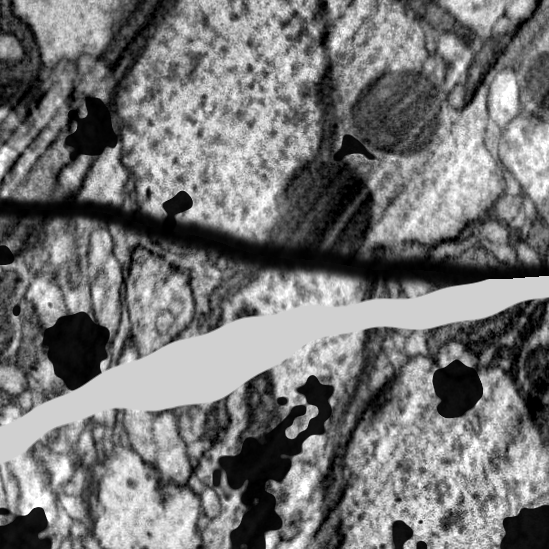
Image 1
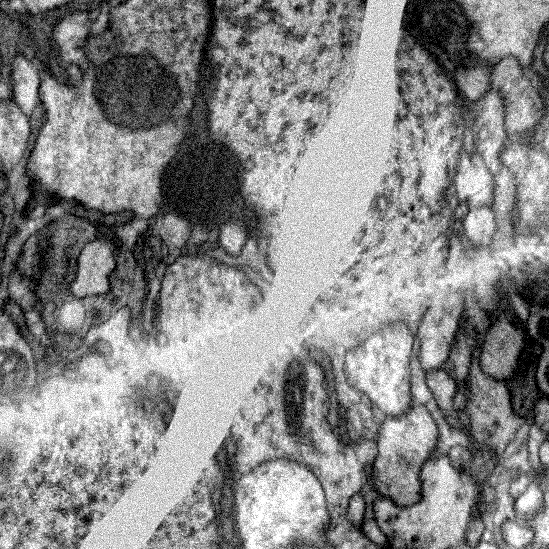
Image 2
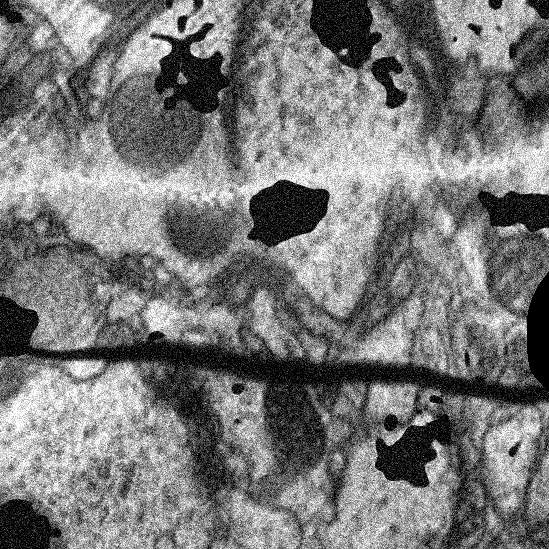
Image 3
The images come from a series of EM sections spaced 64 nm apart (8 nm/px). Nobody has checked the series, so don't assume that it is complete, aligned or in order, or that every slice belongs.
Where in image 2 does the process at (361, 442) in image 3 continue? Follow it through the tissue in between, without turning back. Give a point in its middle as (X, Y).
(418, 534)

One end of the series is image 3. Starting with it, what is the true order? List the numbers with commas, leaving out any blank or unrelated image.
3, 1, 2

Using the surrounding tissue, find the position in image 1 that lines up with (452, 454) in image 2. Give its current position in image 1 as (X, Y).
(111, 450)

